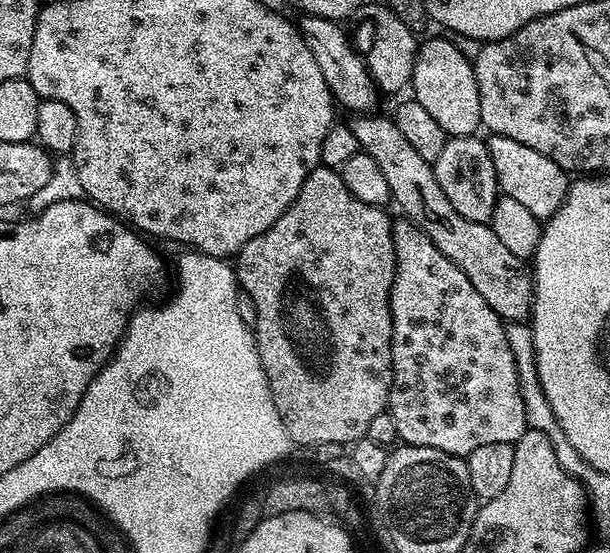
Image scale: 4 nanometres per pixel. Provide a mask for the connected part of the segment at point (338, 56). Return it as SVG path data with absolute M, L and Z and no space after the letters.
M309 16L301 19L300 33L302 39L308 44L312 56L316 56L316 65L320 67L320 73L324 76L324 84L328 84L330 94L335 103L346 110L354 110L355 115L369 114L380 99L380 91L371 80L370 71L366 68L365 57L354 51L348 35L342 31L343 27L332 20L312 18Z

